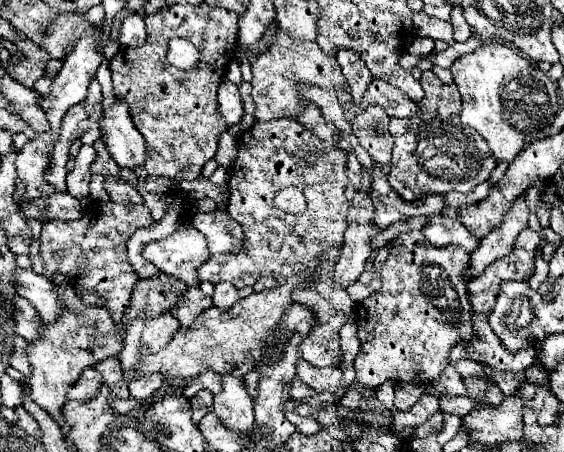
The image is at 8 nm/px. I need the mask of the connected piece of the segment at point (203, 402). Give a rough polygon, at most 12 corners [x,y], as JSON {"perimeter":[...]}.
{"perimeter":[[198,392],[190,400],[192,422],[212,412],[212,394]]}

